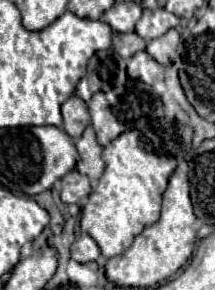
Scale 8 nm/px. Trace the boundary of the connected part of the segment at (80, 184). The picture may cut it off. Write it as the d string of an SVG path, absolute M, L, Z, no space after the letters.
M71 170L67 176L61 178L63 188L61 188L61 200L67 204L79 204L81 200L85 200L91 192L89 186L89 178L79 174L77 170Z

